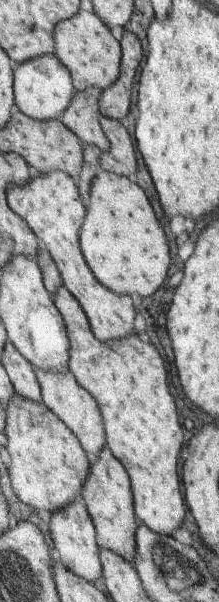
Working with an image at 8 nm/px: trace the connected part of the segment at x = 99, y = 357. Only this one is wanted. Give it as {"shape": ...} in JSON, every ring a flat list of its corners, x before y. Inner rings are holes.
{"shape":[[62,284,58,293,53,296,58,309,67,323,71,341,69,369,76,379,97,399,101,407,107,433,108,447,125,464,133,483,135,510,139,521,151,530,162,535,171,536,182,521,186,519,186,501,182,497,183,481,180,481,180,453,184,433,180,427,180,415,176,407,176,397,172,393,168,378,168,369,158,353,158,349,150,342,146,343,136,333,130,337,103,342,94,335,89,316,81,303]]}

